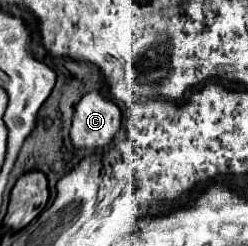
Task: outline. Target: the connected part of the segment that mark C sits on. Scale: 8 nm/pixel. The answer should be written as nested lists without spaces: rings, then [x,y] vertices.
[[[92,91],[76,105],[70,139],[76,149],[103,149],[114,139],[122,123],[122,111],[102,93]]]

